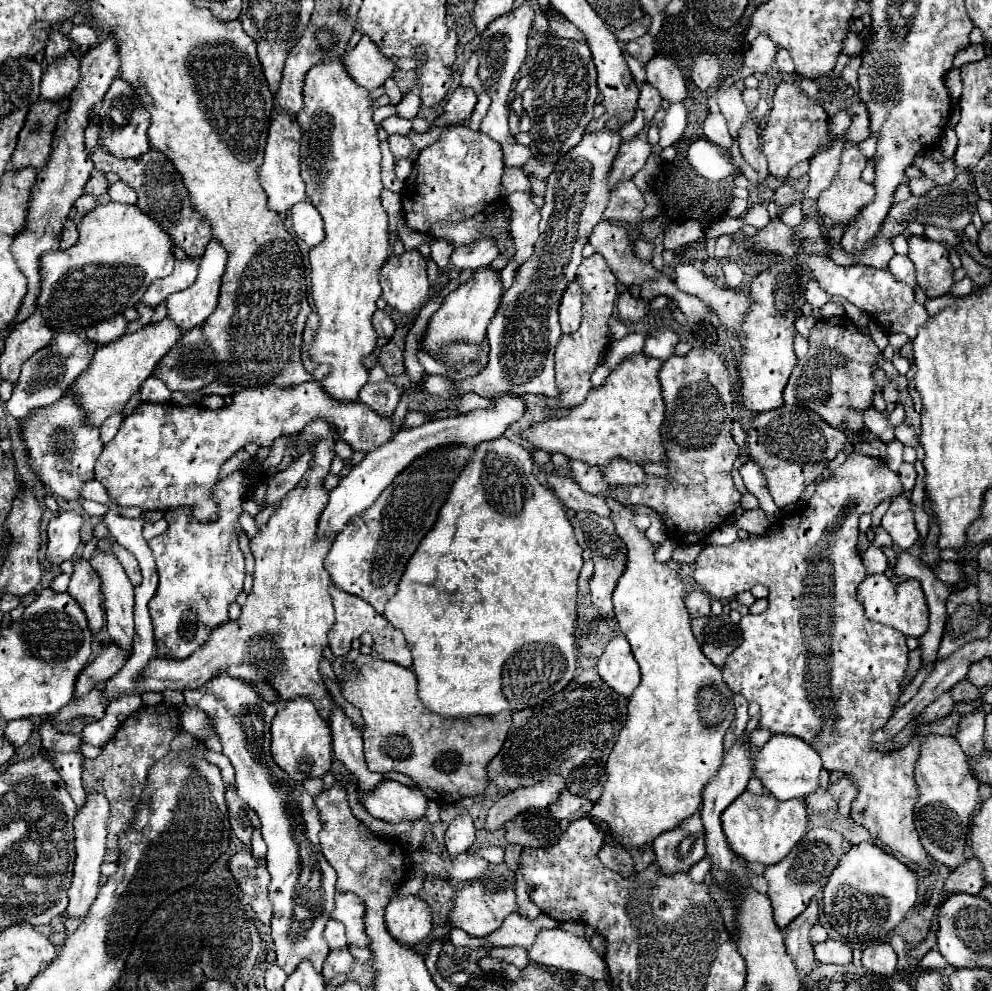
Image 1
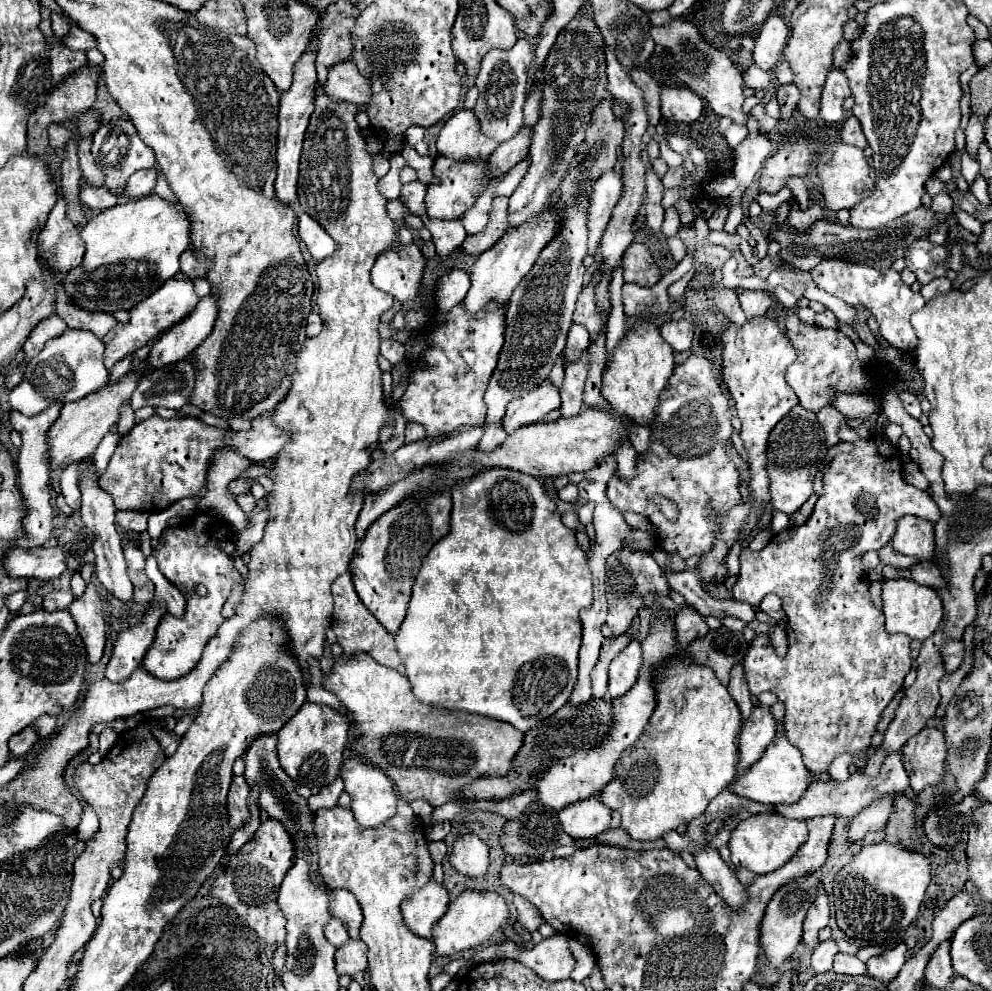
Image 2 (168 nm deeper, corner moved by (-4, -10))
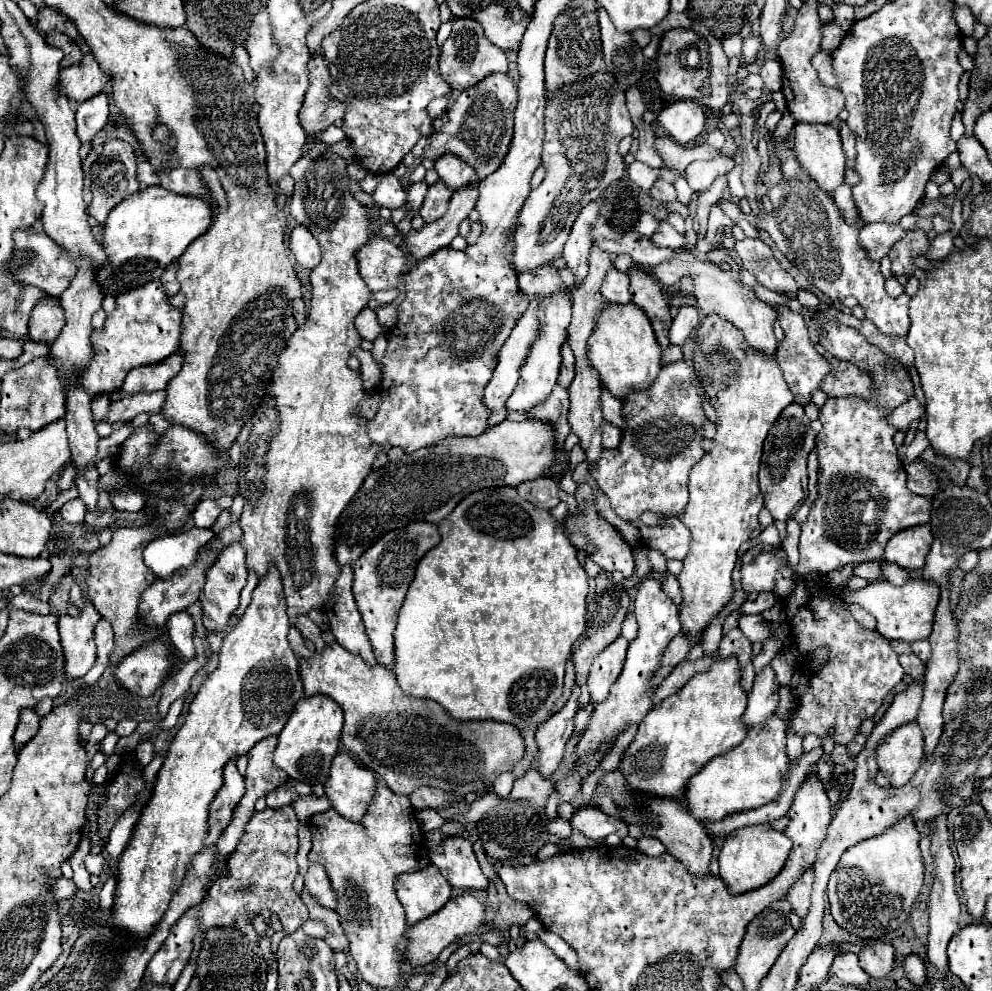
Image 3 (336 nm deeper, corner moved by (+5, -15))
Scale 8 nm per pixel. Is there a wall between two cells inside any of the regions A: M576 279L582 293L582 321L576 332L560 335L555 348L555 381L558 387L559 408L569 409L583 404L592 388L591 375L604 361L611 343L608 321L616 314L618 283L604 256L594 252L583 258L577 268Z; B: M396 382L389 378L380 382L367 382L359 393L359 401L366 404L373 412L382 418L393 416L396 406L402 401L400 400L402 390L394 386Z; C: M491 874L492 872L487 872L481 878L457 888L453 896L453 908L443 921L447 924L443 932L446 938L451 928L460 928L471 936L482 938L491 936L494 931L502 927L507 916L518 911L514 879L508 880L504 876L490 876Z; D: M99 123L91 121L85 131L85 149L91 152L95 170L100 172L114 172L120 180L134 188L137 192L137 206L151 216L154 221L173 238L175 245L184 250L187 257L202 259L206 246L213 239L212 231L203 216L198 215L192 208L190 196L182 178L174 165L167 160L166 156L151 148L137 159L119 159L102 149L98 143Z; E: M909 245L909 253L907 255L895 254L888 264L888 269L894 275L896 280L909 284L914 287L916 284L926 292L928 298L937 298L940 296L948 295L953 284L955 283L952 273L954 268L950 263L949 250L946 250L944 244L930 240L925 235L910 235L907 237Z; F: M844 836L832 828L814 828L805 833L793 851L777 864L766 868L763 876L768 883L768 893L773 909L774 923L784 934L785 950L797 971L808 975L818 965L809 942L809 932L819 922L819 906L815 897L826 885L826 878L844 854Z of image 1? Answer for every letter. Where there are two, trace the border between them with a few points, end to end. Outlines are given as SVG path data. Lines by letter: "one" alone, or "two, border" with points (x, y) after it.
A: one
B: one
C: one
D: one
E: two, border (907, 254), (914, 266), (917, 283)
F: two, border (814, 899), (799, 914), (782, 930)

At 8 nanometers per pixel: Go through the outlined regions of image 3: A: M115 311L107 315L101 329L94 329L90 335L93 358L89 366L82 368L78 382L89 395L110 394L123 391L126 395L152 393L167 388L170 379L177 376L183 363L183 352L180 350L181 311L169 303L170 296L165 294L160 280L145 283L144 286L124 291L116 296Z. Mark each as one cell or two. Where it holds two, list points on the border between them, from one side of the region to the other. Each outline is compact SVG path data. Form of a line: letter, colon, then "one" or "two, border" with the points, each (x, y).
A: two, border (180, 350), (176, 350), (159, 362), (136, 366), (125, 376), (120, 390)

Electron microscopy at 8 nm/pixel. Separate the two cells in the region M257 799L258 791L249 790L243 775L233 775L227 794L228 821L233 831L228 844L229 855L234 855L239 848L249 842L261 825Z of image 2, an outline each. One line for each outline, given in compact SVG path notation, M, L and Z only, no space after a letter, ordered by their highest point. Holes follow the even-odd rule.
M233 775L227 794L228 821L232 831L243 828L250 820L249 793L251 790L249 790L243 775Z
M251 791L248 795L248 803L251 813L250 820L247 821L247 824L243 828L233 831L232 839L228 844L227 853L229 855L234 855L239 848L242 848L246 842L249 842L249 840L254 837L256 829L261 825L261 814L259 813L257 799L258 791Z

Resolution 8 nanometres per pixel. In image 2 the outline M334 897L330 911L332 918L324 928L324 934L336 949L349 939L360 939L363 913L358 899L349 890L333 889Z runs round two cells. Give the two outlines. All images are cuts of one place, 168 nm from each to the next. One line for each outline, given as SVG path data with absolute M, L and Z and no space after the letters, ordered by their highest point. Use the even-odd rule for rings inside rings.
M333 889L334 897L330 911L345 926L349 939L360 939L363 913L358 899L349 890Z
M332 917L330 919L330 922L328 922L324 928L324 934L328 941L330 941L330 944L336 947L336 949L344 946L349 940L349 934L338 917Z

